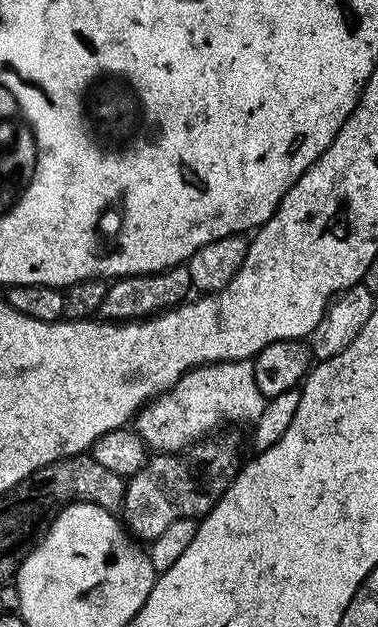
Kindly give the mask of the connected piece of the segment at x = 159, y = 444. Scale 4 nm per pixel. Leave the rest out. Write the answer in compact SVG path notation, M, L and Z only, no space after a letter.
M220 362L217 366L202 366L200 370L192 370L175 384L173 389L162 394L160 398L149 403L135 419L135 429L150 451L162 454L180 454L208 439L224 422L249 422L255 424L259 416L263 416L266 399L259 392L259 384L255 381L253 362Z

